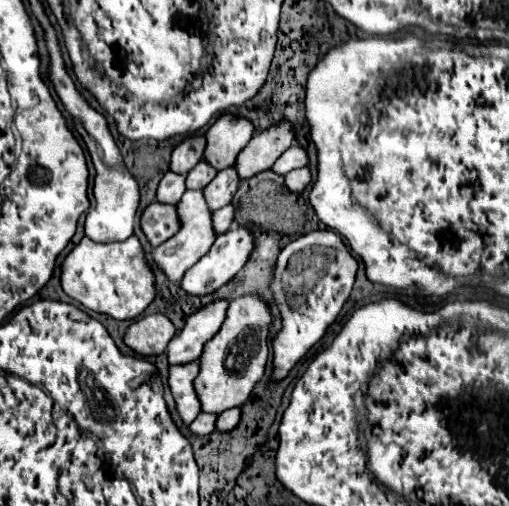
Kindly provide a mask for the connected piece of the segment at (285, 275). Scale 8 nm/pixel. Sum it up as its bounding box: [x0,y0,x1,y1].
[270,231,358,383]

